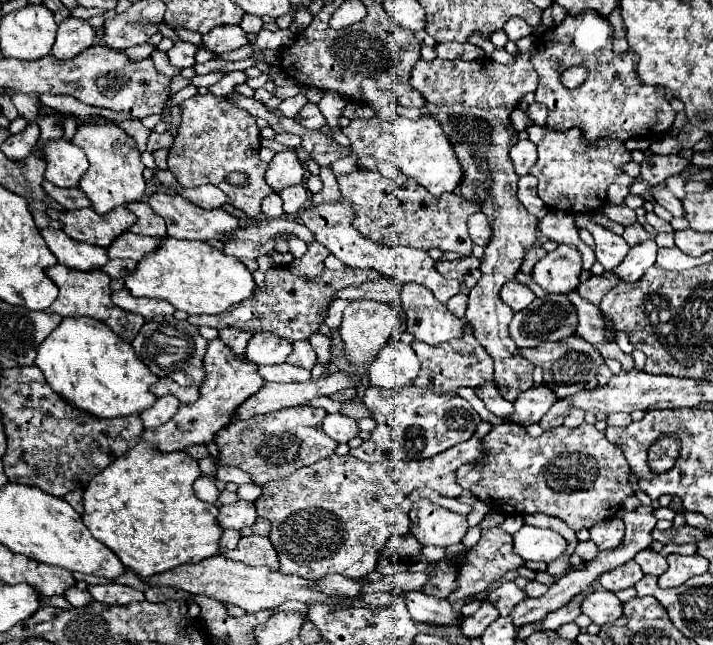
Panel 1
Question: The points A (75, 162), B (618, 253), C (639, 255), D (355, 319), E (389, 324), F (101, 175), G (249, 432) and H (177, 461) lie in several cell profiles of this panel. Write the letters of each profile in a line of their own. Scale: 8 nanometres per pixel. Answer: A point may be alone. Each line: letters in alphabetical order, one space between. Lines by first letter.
A
B
C
D E
F
G
H

